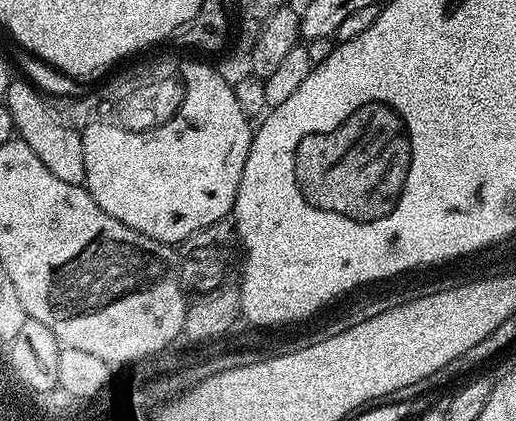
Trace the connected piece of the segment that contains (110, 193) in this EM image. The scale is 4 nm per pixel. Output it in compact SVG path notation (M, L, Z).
M192 58L190 67L187 69L187 80L189 80L189 95L186 97L185 108L182 108L181 116L174 123L168 124L160 132L154 132L146 136L129 136L126 133L112 130L112 125L94 124L81 129L82 145L84 146L84 174L86 175L85 189L90 197L104 210L104 214L112 214L116 222L124 222L124 226L132 226L140 234L144 234L153 240L159 240L162 244L171 246L181 245L192 234L204 230L204 226L212 226L212 222L220 222L227 219L233 213L234 199L240 186L240 174L244 174L244 162L248 158L250 149L250 137L252 135L252 120L246 115L245 110L236 102L234 85L229 84L221 77L217 67L201 64L198 58Z

